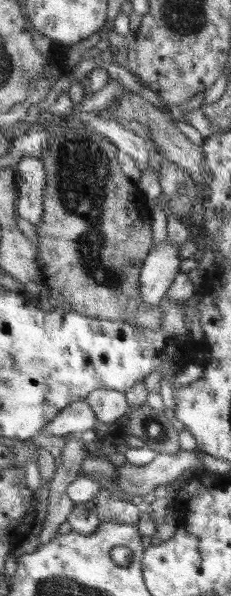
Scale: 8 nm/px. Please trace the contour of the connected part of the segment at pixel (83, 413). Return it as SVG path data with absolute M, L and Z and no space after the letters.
M77 400L65 407L40 433L45 437L67 437L83 433L96 425L96 416L87 400Z

